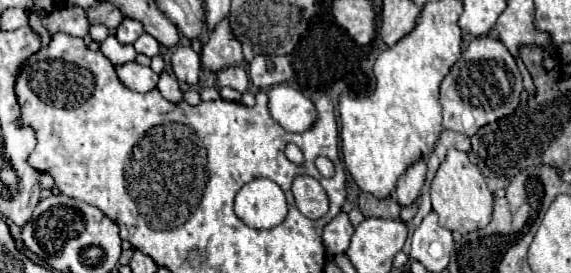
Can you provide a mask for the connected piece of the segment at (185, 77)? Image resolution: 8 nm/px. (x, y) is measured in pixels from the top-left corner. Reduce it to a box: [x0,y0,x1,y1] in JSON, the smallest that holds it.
[171,46,201,86]

